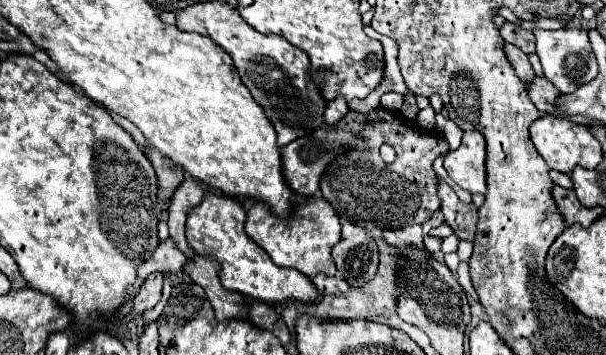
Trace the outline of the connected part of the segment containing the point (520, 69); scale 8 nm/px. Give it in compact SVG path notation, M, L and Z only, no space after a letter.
M508 42L504 44L504 52L506 52L508 62L510 62L512 68L516 70L518 78L526 84L526 80L530 80L530 76L534 76L534 70L532 70L532 66L530 66L526 54L524 54L522 50L518 50L514 44L508 44Z

